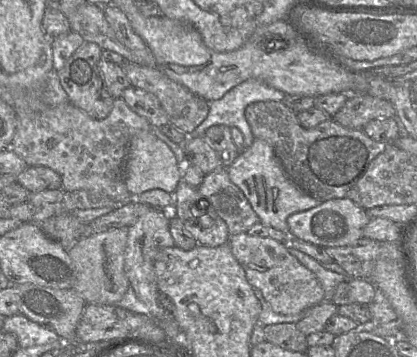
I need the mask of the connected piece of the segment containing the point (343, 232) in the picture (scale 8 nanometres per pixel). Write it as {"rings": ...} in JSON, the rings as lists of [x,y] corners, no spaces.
{"rings":[[[349,198],[332,199],[318,206],[292,214],[287,219],[289,236],[322,247],[343,247],[357,243],[363,237],[363,229],[370,222],[367,211]]]}

